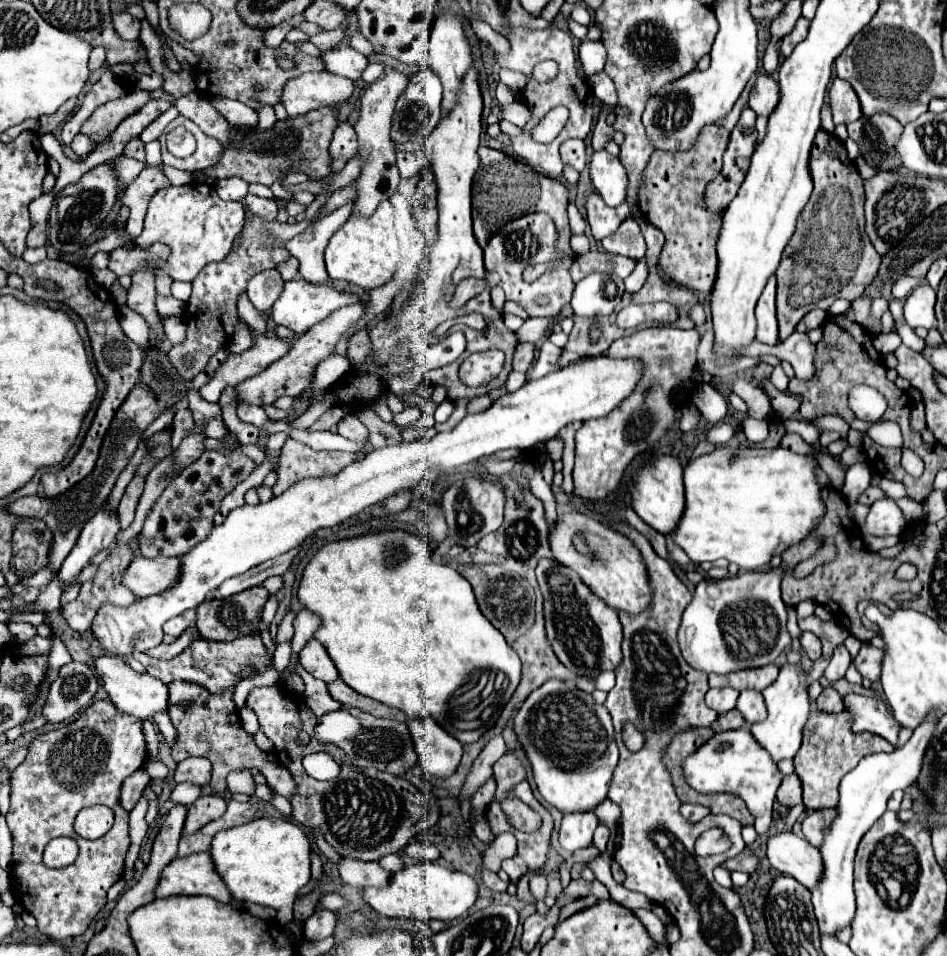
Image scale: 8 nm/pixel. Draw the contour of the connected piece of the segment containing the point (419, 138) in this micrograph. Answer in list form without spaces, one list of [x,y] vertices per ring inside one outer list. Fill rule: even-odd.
[[[420,69],[416,75],[410,77],[408,87],[402,91],[402,95],[396,103],[396,111],[392,115],[392,131],[390,131],[392,143],[394,145],[406,143],[406,141],[422,143],[426,139],[426,135],[440,121],[440,103],[442,103],[442,83],[440,83],[440,79],[430,69]]]

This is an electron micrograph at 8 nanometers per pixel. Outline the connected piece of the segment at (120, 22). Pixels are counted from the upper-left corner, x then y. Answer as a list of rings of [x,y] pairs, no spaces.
[[[118,13],[114,15],[114,29],[118,35],[126,41],[138,41],[140,35],[140,21],[134,19],[130,13]]]

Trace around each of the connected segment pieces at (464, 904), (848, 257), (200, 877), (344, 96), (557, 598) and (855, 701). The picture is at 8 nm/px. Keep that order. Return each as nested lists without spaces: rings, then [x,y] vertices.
[[[418,863],[410,867],[406,865],[402,871],[392,875],[386,889],[376,887],[364,889],[364,899],[378,915],[398,919],[418,919],[418,921],[458,919],[474,905],[476,897],[478,897],[478,885],[470,875],[446,869],[438,863]]]
[[[818,131],[812,151],[810,151],[810,161],[808,161],[810,177],[814,183],[812,197],[806,205],[806,209],[798,217],[798,227],[786,245],[782,253],[782,261],[778,265],[776,277],[778,277],[778,295],[776,295],[776,317],[778,317],[778,339],[784,341],[796,331],[798,321],[812,311],[814,307],[818,309],[828,309],[836,299],[848,299],[854,301],[864,293],[864,289],[872,283],[872,279],[878,273],[880,267],[880,255],[874,251],[870,239],[864,233],[864,185],[862,177],[858,175],[854,163],[848,159],[848,153],[844,145],[830,133]]]
[[[194,853],[182,859],[176,857],[168,863],[160,875],[156,895],[208,895],[222,903],[234,901],[226,883],[218,877],[210,853]]]
[[[322,71],[290,79],[290,83],[284,87],[282,103],[290,117],[300,117],[320,107],[338,109],[352,97],[352,93],[354,83],[350,79]]]
[[[542,559],[538,563],[536,579],[544,595],[546,635],[556,657],[578,677],[596,679],[602,671],[618,669],[622,663],[622,625],[618,613],[608,609],[602,599],[588,591],[574,571],[568,571],[568,567],[562,567],[554,559]]]
[[[856,693],[842,695],[844,709],[852,715],[852,729],[856,733],[874,733],[896,745],[900,725],[894,723],[894,717],[890,715],[884,701],[876,697],[864,697]]]

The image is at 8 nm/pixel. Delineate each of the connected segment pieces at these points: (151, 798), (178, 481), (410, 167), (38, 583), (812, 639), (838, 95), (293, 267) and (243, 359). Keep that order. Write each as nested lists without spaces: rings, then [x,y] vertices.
[[[148,789],[148,793],[144,793],[144,795],[148,797],[148,813],[146,813],[146,821],[152,823],[154,817],[156,817],[156,813],[158,813],[158,797],[156,797],[156,793],[154,793],[152,789]]]
[[[228,433],[222,443],[226,443],[228,447],[232,447],[230,453],[220,453],[220,451],[206,451],[198,463],[186,467],[186,471],[182,471],[166,489],[164,493],[158,497],[158,501],[154,503],[154,507],[150,509],[144,527],[140,531],[140,555],[142,557],[174,557],[174,555],[186,555],[196,543],[204,541],[208,537],[208,533],[214,529],[214,515],[220,509],[222,499],[240,483],[244,481],[256,467],[256,463],[246,457],[242,451],[238,451],[236,447],[240,447],[238,439],[234,433]]]
[[[398,151],[396,153],[396,165],[400,169],[402,179],[410,179],[412,175],[416,175],[426,165],[426,157],[422,151],[412,151],[412,153]]]
[[[45,567],[44,569],[37,571],[28,579],[21,580],[21,583],[25,587],[40,587],[43,589],[52,581],[54,577],[56,577],[56,575],[57,573],[55,573],[49,567]]]
[[[802,633],[800,643],[802,643],[802,649],[806,651],[806,655],[812,661],[816,661],[822,655],[822,645],[820,645],[820,641],[818,641],[818,637],[814,633]]]
[[[834,79],[830,91],[830,107],[834,113],[834,123],[850,123],[862,117],[862,109],[860,109],[860,101],[854,93],[854,89],[850,87],[850,83],[842,81],[842,79]]]
[[[290,257],[290,261],[284,261],[284,263],[276,265],[276,269],[280,271],[280,275],[282,275],[284,281],[292,281],[292,279],[298,277],[298,259]]]
[[[256,331],[256,341],[252,349],[240,355],[234,355],[234,353],[228,355],[228,359],[222,363],[222,367],[216,369],[212,379],[204,387],[200,387],[200,395],[204,401],[218,403],[226,387],[230,385],[236,387],[248,377],[254,377],[260,371],[264,371],[272,361],[286,355],[290,345],[278,337],[266,337],[264,333],[266,331]]]

